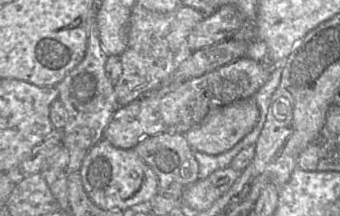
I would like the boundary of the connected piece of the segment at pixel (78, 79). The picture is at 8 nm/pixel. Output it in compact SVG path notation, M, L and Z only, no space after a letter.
M96 21L90 22L87 48L82 61L71 69L66 76L56 85L59 99L67 111L67 122L62 131L62 145L69 152L69 173L80 171L82 161L87 152L103 139L103 133L118 109L114 82L106 75L105 64L108 55L103 50L99 29Z

